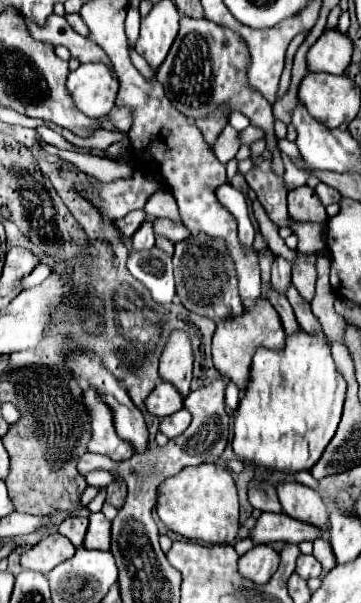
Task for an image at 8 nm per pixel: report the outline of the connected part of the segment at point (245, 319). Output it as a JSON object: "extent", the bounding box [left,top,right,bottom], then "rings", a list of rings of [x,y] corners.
{"extent":[213,297,285,391],"rings":[[[263,297],[255,301],[245,301],[241,315],[237,315],[235,319],[221,319],[217,323],[217,329],[213,335],[213,363],[221,375],[229,377],[233,383],[241,387],[241,391],[245,391],[255,349],[257,347],[281,349],[283,341],[285,341],[285,331],[275,307]]]}

